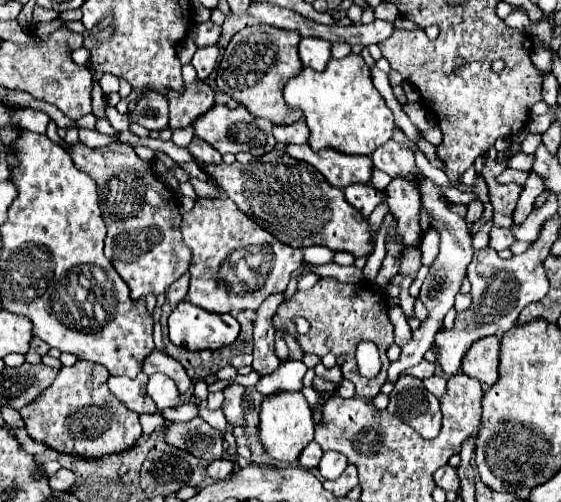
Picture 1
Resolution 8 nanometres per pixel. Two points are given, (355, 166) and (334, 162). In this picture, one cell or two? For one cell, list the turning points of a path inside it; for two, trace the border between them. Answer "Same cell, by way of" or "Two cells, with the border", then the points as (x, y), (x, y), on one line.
Same cell, by way of (344, 163)

